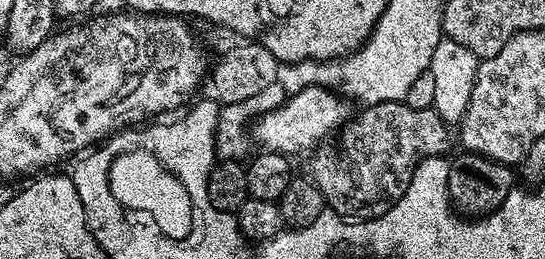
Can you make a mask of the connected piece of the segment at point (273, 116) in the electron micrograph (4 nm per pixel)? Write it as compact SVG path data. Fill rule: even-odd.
M309 88L287 98L281 106L259 116L254 128L255 139L268 152L295 154L317 149L325 136L333 137L351 119L351 105L329 88Z

